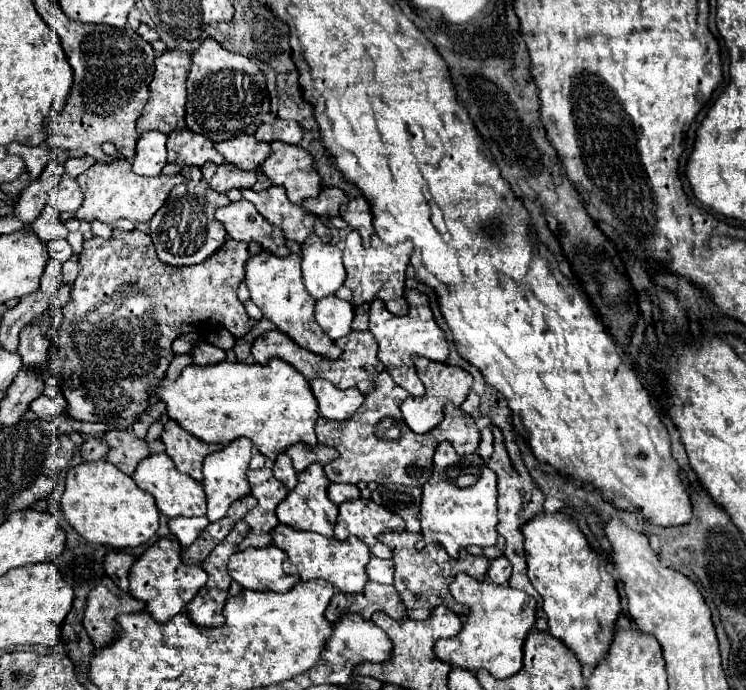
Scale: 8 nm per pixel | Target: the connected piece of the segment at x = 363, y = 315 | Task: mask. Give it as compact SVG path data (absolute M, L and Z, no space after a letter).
M362 304L356 308L352 330L368 330L368 304Z

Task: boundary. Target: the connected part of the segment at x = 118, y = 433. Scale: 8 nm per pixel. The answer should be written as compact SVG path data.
M114 428L114 430L106 432L104 438L110 444L110 454L106 460L112 462L118 470L122 470L128 476L132 476L138 462L150 454L148 444L142 438L134 436L130 430Z

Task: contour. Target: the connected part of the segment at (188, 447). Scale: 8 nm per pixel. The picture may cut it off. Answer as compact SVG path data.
M174 420L166 422L162 442L166 444L166 454L174 460L176 468L182 474L188 474L194 480L202 482L202 462L208 454L216 450L216 446L194 438L190 432L182 430Z

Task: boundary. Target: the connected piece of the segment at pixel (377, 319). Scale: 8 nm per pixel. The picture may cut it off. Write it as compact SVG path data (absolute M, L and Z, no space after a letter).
M410 288L410 290L406 290L406 300L410 304L410 310L406 316L394 316L386 310L382 300L374 300L370 304L370 332L374 334L374 338L380 346L378 358L382 360L382 364L384 364L386 372L392 376L392 380L398 386L402 386L406 392L410 392L412 396L422 396L424 386L412 364L412 354L424 356L430 360L438 360L438 362L446 362L450 350L448 350L448 340L446 340L444 332L440 330L440 326L434 320L428 296L416 288Z

